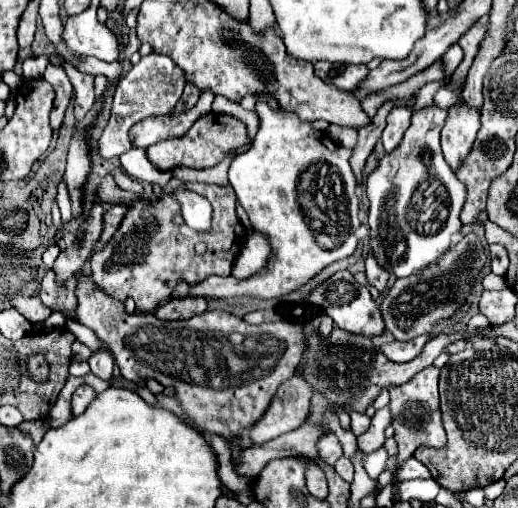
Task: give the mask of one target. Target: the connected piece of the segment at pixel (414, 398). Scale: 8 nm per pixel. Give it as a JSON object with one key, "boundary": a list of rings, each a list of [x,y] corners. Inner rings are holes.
{"boundary":[[[429,366],[427,370],[421,370],[419,374],[415,374],[415,378],[405,382],[403,386],[391,388],[389,406],[393,412],[395,440],[399,446],[399,464],[409,456],[413,456],[413,452],[421,444],[439,448],[445,442],[445,430],[441,426],[441,412],[439,412],[439,392],[437,392],[439,372],[441,370],[437,366]]]}

